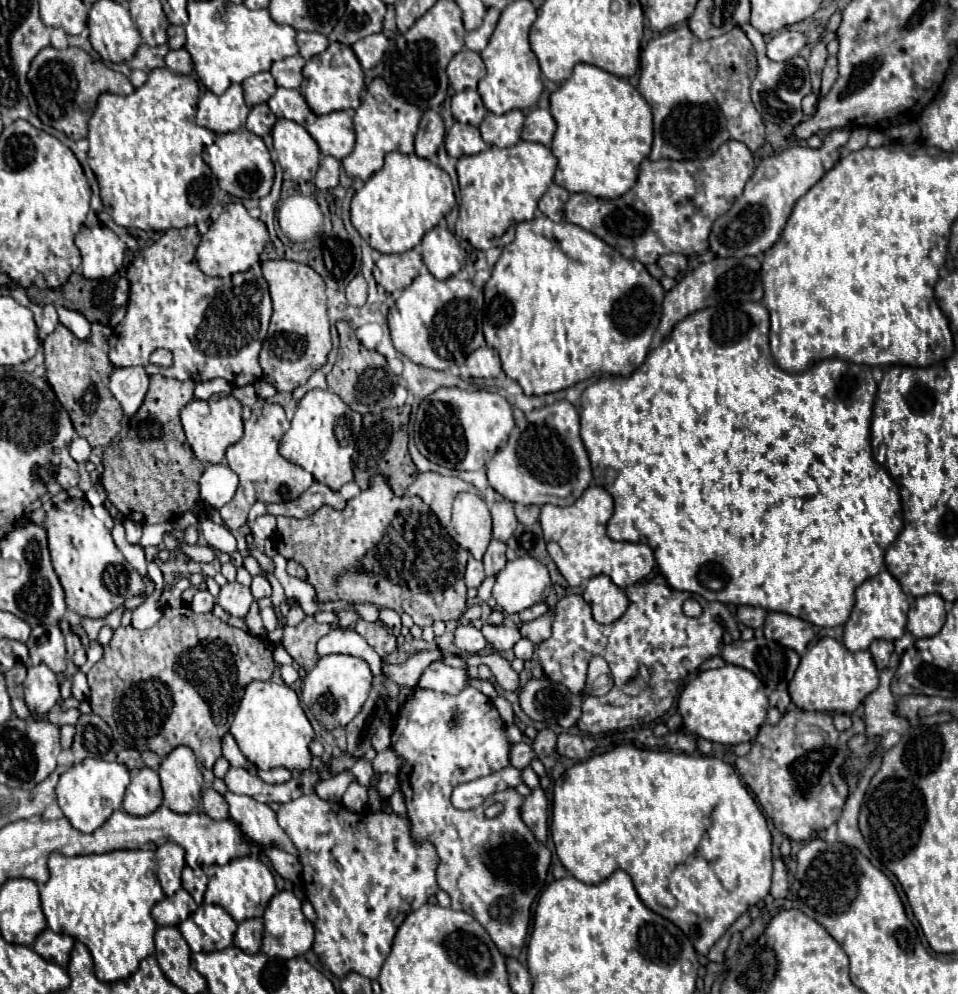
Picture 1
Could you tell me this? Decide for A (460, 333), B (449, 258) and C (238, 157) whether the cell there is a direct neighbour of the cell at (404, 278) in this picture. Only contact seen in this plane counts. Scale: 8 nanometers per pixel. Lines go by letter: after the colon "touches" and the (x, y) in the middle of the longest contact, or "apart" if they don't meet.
A: touches (412, 280)
B: touches (420, 255)
C: apart

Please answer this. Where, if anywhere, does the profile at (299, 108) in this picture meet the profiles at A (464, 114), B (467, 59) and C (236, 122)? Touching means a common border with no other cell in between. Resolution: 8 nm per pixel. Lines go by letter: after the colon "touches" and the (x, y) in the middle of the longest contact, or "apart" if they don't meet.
A: apart
B: apart
C: apart

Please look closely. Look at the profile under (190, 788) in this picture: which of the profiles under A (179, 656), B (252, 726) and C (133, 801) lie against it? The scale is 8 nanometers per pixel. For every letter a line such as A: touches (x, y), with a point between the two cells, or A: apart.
A: touches (189, 748)
B: apart
C: touches (160, 786)

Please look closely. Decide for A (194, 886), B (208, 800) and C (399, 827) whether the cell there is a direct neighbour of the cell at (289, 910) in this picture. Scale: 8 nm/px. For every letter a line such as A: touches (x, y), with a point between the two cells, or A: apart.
A: apart
B: apart
C: touches (314, 936)

